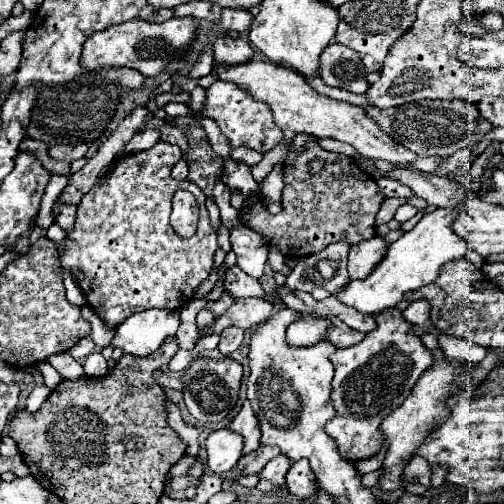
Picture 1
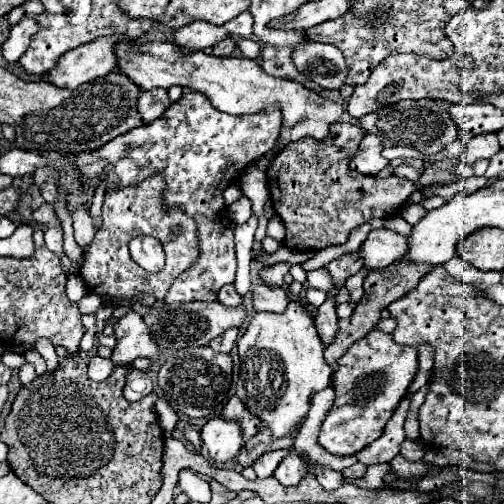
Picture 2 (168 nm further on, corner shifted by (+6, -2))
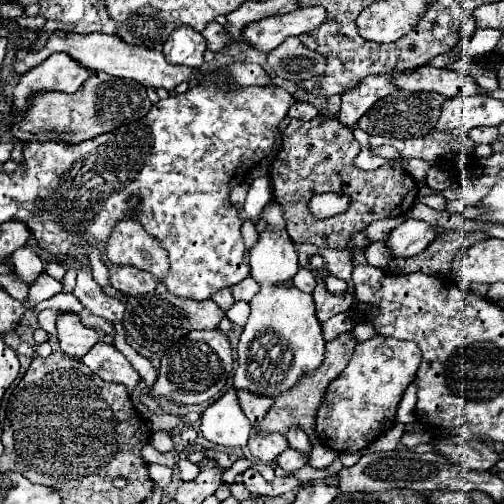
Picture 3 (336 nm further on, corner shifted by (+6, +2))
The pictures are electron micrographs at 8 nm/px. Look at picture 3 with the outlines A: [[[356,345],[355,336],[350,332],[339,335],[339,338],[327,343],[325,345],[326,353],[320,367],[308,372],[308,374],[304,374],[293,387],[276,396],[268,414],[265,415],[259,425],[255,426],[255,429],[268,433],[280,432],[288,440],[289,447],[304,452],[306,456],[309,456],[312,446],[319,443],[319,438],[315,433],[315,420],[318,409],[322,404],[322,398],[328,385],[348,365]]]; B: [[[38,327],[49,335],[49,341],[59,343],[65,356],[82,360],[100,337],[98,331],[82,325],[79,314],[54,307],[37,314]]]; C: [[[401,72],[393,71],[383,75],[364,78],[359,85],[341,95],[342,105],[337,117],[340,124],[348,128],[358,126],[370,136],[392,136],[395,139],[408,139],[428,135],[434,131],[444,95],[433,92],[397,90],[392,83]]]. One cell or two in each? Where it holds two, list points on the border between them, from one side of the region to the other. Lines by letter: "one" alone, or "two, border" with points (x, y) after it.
A: two, border (285, 436), (285, 432), (290, 426), (298, 426), (312, 445)
B: two, border (67, 311), (64, 311), (55, 322), (56, 342)
C: two, border (397, 90), (393, 90), (380, 98), (357, 121), (357, 125)

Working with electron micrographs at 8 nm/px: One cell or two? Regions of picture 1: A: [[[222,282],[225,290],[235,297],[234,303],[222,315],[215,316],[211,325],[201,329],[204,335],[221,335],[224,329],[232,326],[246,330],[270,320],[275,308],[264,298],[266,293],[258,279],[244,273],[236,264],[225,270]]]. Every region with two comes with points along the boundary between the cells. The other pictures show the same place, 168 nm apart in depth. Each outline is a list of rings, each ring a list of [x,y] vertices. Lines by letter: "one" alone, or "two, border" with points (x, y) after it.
A: two, border (235, 298), (253, 296), (263, 298)

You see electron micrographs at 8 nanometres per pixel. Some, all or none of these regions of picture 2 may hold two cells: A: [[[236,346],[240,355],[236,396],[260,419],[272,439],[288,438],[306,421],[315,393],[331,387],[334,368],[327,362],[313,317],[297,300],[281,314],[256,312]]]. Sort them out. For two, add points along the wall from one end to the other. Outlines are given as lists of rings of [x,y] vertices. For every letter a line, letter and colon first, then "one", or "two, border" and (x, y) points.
A: one

